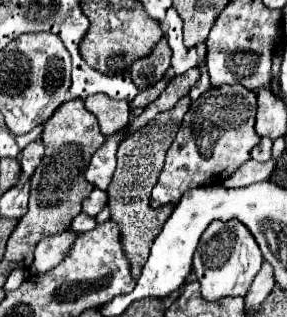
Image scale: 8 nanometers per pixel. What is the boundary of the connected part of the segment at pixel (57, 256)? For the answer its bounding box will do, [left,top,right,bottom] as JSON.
[29,231,75,275]

